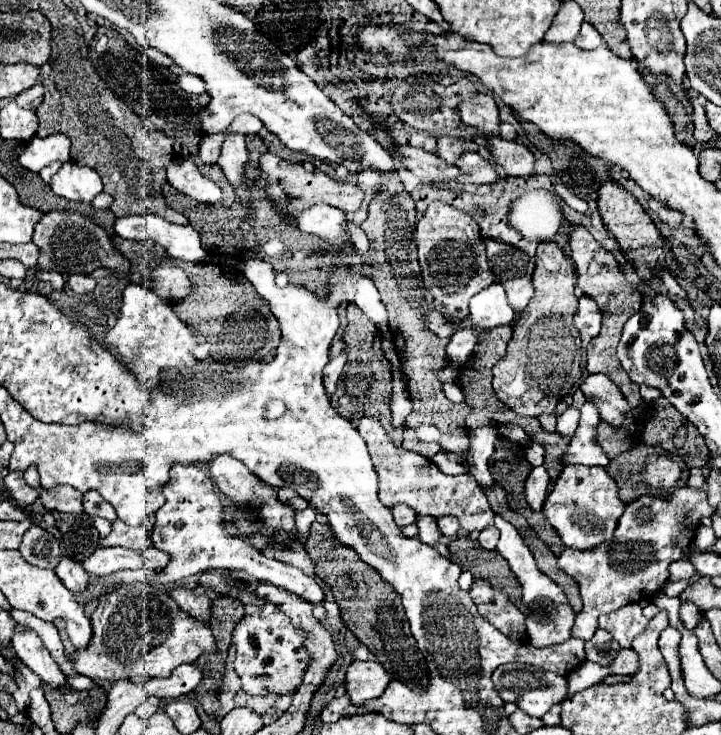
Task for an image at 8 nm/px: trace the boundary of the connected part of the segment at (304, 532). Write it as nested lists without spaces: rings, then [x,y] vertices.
[[[306,508],[306,510],[302,510],[302,512],[298,512],[296,514],[296,528],[298,528],[298,534],[302,536],[302,538],[306,538],[308,536],[308,532],[310,532],[310,526],[312,526],[312,522],[316,522],[316,520],[320,520],[322,518],[322,514],[318,512],[318,510],[314,510],[314,508]]]

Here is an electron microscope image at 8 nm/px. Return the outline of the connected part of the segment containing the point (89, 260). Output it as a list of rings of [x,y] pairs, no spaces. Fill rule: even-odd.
[[[54,210],[44,214],[44,218],[36,224],[32,242],[40,248],[38,270],[50,270],[60,274],[90,274],[92,270],[106,266],[110,270],[118,270],[122,276],[126,276],[130,270],[130,260],[118,252],[106,230],[92,224],[86,216],[78,212]]]

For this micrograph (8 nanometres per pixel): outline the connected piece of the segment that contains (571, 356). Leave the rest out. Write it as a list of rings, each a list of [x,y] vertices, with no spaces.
[[[540,242],[536,250],[536,268],[532,274],[534,296],[526,306],[508,346],[508,354],[492,368],[494,392],[500,402],[520,416],[552,414],[558,400],[564,398],[582,376],[580,332],[572,316],[578,308],[574,294],[576,270],[572,260],[556,242]]]

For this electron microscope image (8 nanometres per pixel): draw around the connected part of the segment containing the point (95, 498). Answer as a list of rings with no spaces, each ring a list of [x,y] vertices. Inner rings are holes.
[[[86,492],[84,494],[84,512],[90,516],[100,516],[110,522],[114,522],[118,516],[114,512],[114,506],[106,502],[98,492]]]

